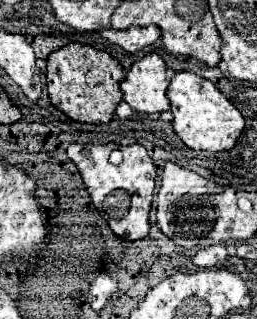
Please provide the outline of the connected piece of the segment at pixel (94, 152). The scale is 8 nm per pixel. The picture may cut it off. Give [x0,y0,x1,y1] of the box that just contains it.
[67,142,157,240]

